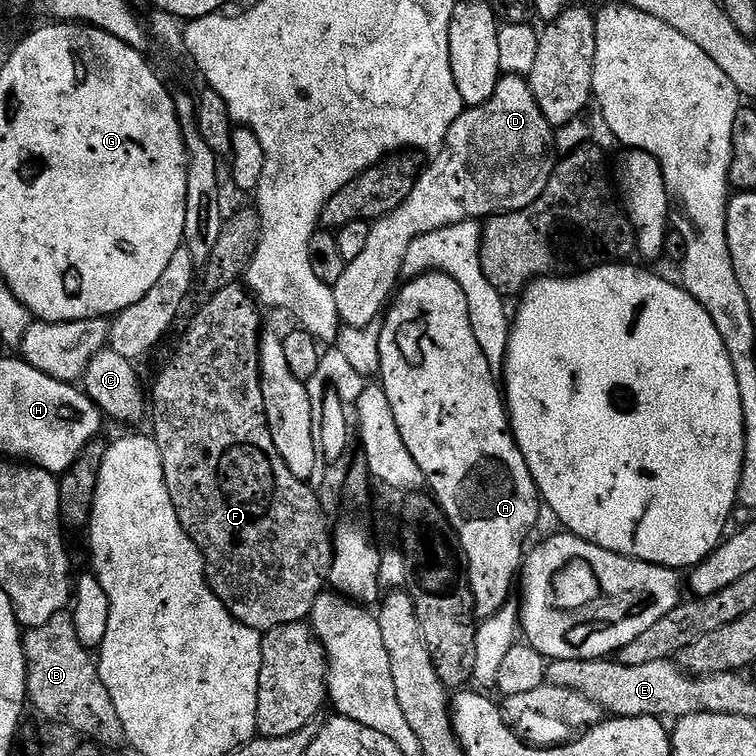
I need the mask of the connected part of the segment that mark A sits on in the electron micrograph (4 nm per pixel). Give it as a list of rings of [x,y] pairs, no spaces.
[[[428,272],[425,276],[413,276],[399,285],[394,299],[383,313],[382,323],[378,329],[380,333],[378,354],[381,355],[378,380],[383,387],[387,401],[390,402],[394,422],[398,422],[398,434],[402,434],[402,442],[406,442],[406,450],[410,450],[414,462],[418,462],[418,470],[422,470],[425,485],[429,489],[432,487],[431,495],[444,511],[444,516],[448,519],[448,527],[458,541],[459,551],[466,561],[468,589],[472,591],[472,607],[475,615],[480,618],[493,616],[502,610],[504,604],[509,603],[511,596],[508,595],[512,592],[512,583],[515,580],[517,583],[521,575],[522,565],[526,559],[524,543],[527,542],[528,535],[531,534],[532,527],[535,526],[536,519],[540,516],[540,508],[542,512],[542,501],[534,478],[530,474],[530,466],[526,466],[526,458],[512,436],[512,421],[508,418],[506,400],[502,395],[497,373],[493,372],[490,362],[486,362],[486,354],[482,354],[482,346],[478,346],[478,338],[474,338],[474,330],[470,322],[470,306],[466,306],[466,294],[462,294],[462,286],[458,286],[454,278],[441,272]]]

